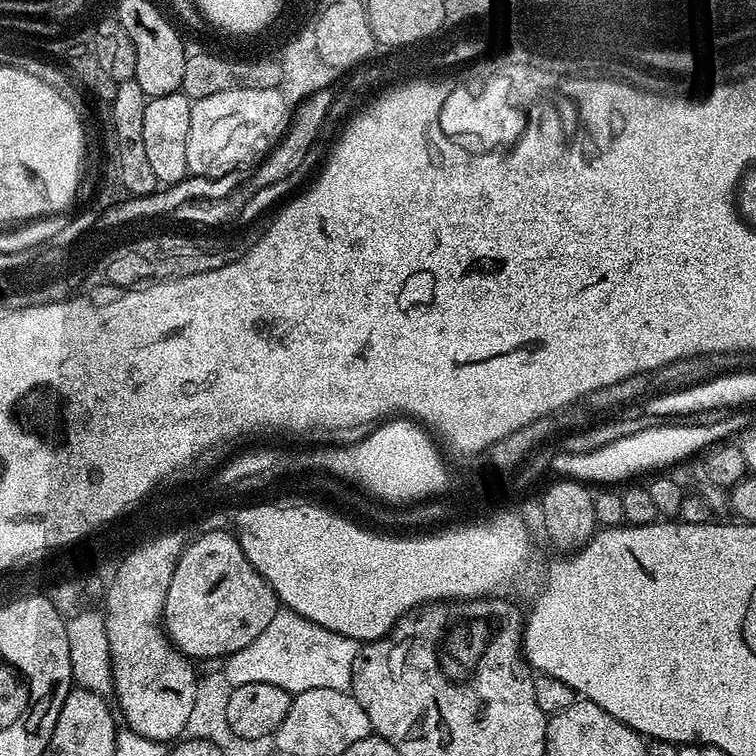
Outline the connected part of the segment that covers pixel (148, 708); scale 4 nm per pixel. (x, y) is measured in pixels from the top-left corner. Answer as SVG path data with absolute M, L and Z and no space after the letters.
M168 536L167 539L160 539L156 540L156 543L148 544L146 548L141 548L140 551L136 552L135 555L131 557L131 559L127 560L127 563L124 564L124 567L120 570L120 575L117 576L116 584L113 584L112 593L111 593L111 599L108 601L108 607L109 612L111 612L111 615L108 619L108 646L109 646L109 656L112 659L112 692L114 693L114 697L116 696L116 700L118 703L120 703L120 712L119 715L122 717L124 715L124 720L126 723L127 731L129 732L137 732L138 734L142 734L142 738L150 738L151 740L158 740L161 742L172 742L175 741L177 738L183 737L185 735L184 727L186 726L186 722L189 719L189 711L194 710L196 708L196 699L198 697L198 691L196 691L196 672L194 669L191 668L189 657L185 656L183 652L180 652L176 649L176 647L173 645L172 641L168 639L163 627L162 627L162 617L164 614L164 603L166 602L166 598L164 596L164 589L169 589L168 586L168 578L173 577L173 570L172 570L172 563L174 560L176 560L177 552L180 551L180 539L177 539L177 536Z

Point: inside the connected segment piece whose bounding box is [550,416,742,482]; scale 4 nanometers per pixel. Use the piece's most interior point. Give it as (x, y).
(654, 447)

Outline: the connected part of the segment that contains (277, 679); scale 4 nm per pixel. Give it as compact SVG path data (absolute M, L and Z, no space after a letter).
M280 610L270 622L270 626L266 626L266 630L262 630L262 634L258 634L258 638L250 642L250 646L242 646L242 650L238 650L223 661L224 676L229 680L232 688L246 686L250 682L266 682L270 686L282 686L282 690L293 694L319 688L347 692L352 686L352 671L360 650L361 645L354 638L346 638L342 634L326 630L302 618L297 612Z

